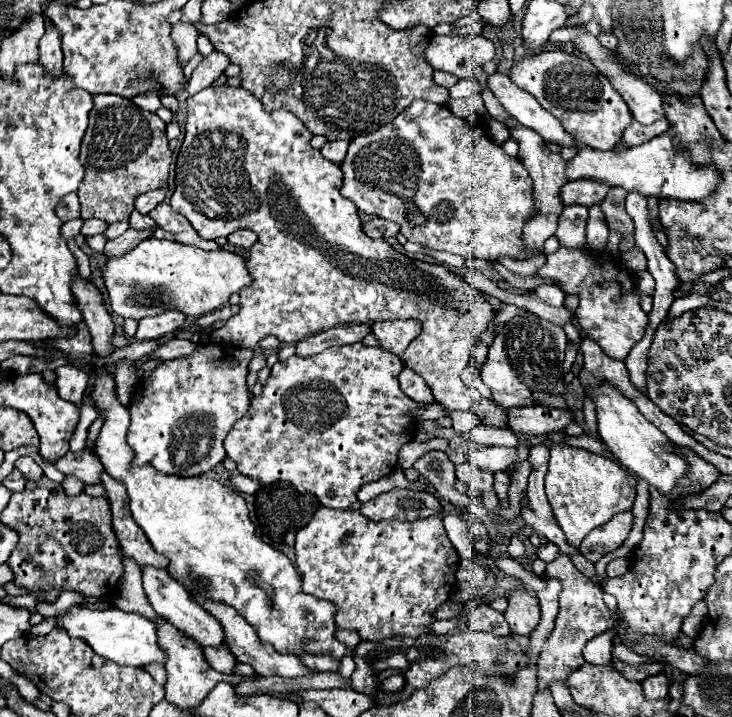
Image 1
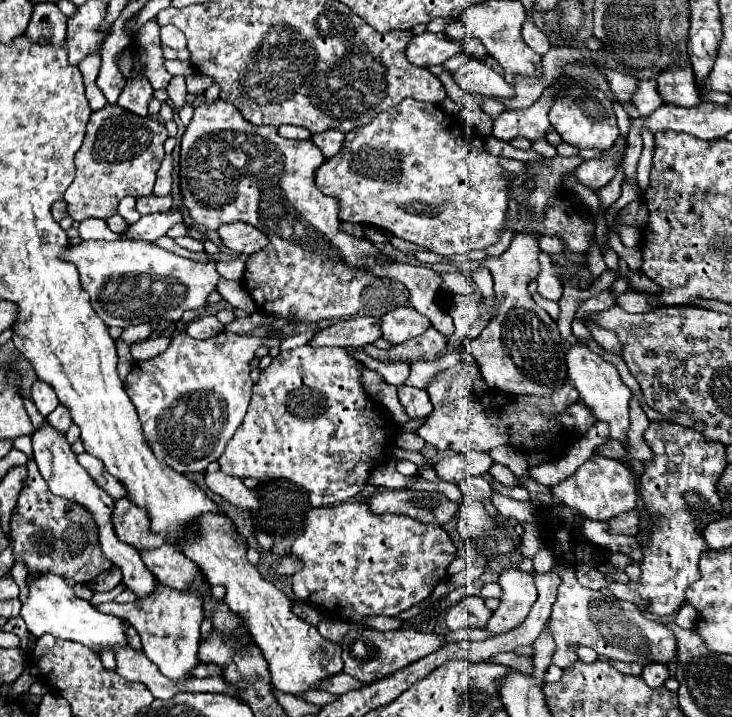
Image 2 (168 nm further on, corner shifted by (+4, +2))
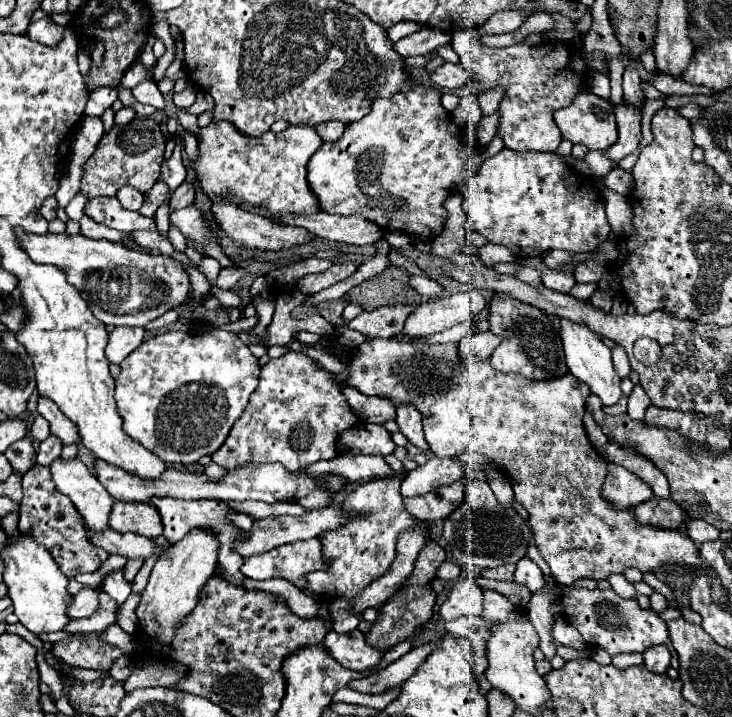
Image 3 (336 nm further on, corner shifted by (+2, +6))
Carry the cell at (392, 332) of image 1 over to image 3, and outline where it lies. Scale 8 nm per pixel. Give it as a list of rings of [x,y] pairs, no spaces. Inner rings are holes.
[[[465,290],[453,296],[423,302],[405,320],[403,334],[409,338],[419,338],[429,336],[433,332],[443,332],[445,328],[451,328],[459,322],[477,316],[485,308],[485,304],[487,302],[483,294],[477,290]]]

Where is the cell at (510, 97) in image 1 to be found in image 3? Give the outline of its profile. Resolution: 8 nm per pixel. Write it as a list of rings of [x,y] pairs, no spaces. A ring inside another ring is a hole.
[[[443,64],[439,70],[435,70],[435,72],[431,74],[431,80],[433,80],[437,86],[455,90],[455,88],[459,88],[459,86],[469,84],[471,74],[469,74],[461,64]]]

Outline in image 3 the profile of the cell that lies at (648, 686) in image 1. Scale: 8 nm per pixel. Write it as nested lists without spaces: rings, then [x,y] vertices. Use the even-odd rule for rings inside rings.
[[[651,646],[651,650],[643,652],[643,666],[655,674],[665,674],[671,662],[671,654],[667,646]]]

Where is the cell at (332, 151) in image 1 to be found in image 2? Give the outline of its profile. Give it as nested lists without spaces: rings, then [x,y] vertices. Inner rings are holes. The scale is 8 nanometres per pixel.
[[[325,130],[321,134],[313,134],[311,136],[311,140],[319,146],[319,150],[323,152],[325,158],[331,158],[341,150],[343,138],[345,138],[345,134],[341,134],[339,130]]]

